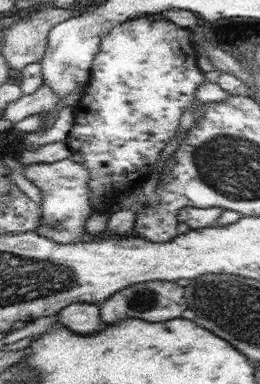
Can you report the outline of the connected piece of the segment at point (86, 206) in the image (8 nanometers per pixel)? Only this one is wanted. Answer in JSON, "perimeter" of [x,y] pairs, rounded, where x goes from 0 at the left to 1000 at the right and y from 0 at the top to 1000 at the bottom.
{"perimeter":[[[265,411],[212,424],[92,427],[85,451],[131,477],[158,503],[158,581],[135,602],[204,630],[281,635],[315,620],[327,581],[358,555],[350,497],[342,497],[346,451],[315,424]]]}

